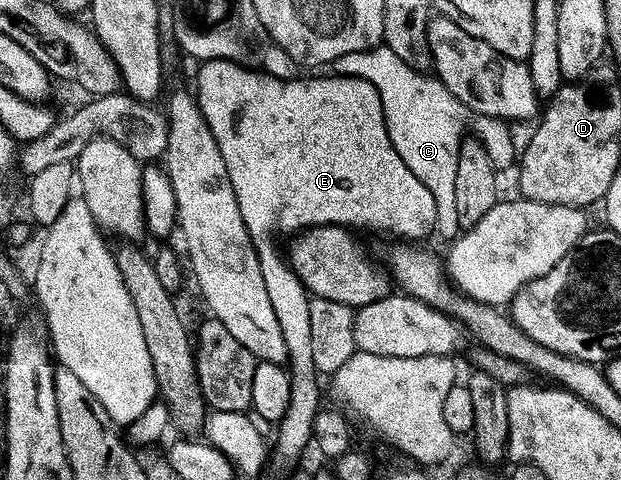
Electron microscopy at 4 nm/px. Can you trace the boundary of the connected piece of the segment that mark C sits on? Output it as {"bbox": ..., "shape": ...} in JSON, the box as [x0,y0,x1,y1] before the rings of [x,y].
{"bbox":[329,47,473,239],"shape":[[[386,47],[341,55],[331,62],[329,69],[336,77],[365,79],[377,87],[385,115],[385,127],[397,155],[401,155],[401,159],[405,159],[405,167],[409,167],[409,171],[413,171],[413,175],[417,175],[417,179],[429,187],[433,203],[437,203],[435,233],[446,239],[458,237],[461,222],[457,219],[457,159],[459,143],[465,136],[463,128],[467,120],[473,117],[471,110],[464,107],[461,99],[449,92],[438,77],[409,67],[405,59],[393,55],[393,51]]]}

